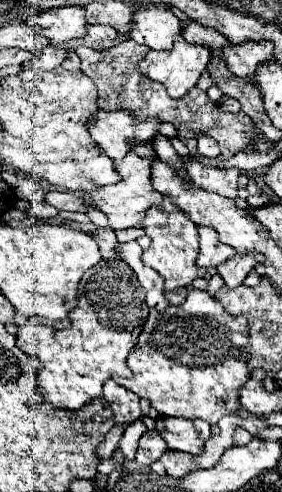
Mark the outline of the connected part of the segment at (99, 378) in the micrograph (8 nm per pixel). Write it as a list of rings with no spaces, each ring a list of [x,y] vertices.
[[[102,260],[80,280],[78,306],[70,312],[72,326],[54,330],[28,320],[18,328],[16,346],[40,360],[40,380],[48,394],[48,402],[56,408],[74,412],[90,400],[100,398],[106,380],[114,376],[132,378],[134,374],[128,370],[127,358],[138,344],[146,316],[148,306],[144,302],[144,290],[140,290],[132,268],[124,260]]]

